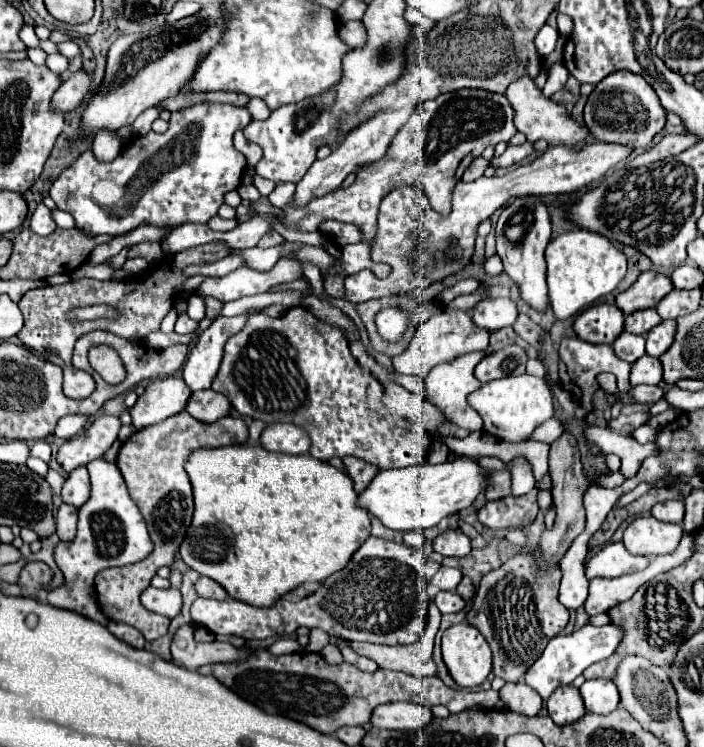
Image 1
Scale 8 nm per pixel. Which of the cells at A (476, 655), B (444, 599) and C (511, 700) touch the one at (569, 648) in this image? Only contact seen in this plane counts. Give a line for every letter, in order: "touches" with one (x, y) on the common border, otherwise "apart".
A: apart
B: apart
C: touches (533, 689)

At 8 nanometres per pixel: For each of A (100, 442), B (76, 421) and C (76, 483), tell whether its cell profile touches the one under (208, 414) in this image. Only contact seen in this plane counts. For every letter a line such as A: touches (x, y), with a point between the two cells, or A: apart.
A: apart
B: apart
C: apart

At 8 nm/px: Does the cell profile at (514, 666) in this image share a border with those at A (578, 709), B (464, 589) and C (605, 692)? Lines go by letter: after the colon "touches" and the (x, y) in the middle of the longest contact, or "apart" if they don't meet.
A: apart
B: touches (472, 598)
C: apart

